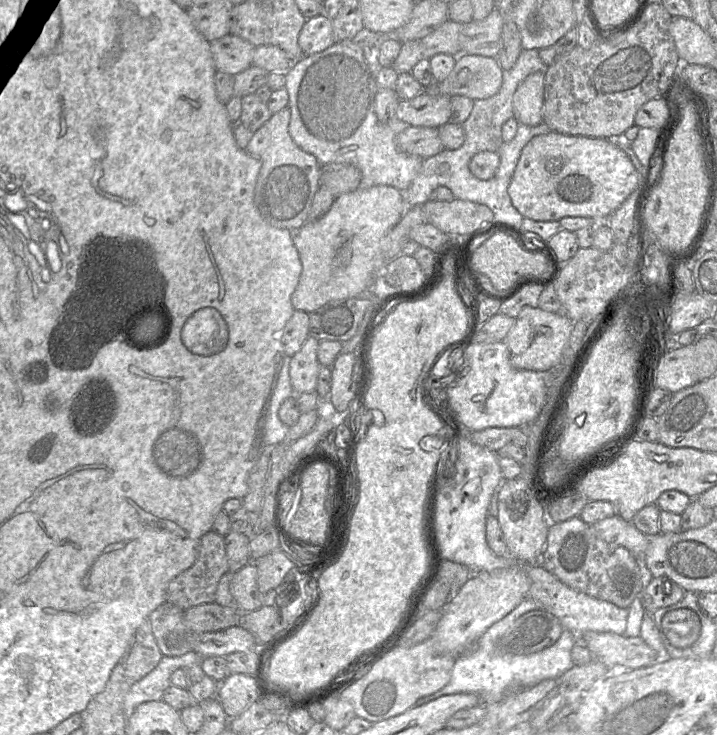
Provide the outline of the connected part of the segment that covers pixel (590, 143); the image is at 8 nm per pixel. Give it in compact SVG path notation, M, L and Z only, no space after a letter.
M550 131L534 136L524 146L508 194L522 216L532 220L559 221L565 216L607 219L638 184L639 173L614 141Z

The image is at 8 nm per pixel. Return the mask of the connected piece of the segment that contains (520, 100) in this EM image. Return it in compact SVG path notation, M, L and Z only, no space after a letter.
M533 72L513 95L513 114L519 123L535 126L543 121L545 73Z

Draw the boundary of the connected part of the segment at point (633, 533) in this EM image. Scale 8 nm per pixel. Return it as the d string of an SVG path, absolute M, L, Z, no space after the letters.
M619 515L604 518L590 525L592 532L600 539L627 548L634 555L643 555L649 545L649 537L639 531L632 521L626 521Z

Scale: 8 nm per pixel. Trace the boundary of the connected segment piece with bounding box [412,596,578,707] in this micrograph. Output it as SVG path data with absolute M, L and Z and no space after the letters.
M530 597L523 599L501 620L491 625L476 641L475 648L456 657L449 682L439 691L419 698L412 707L422 706L441 696L455 693L475 693L483 706L502 701L508 694L524 688L532 687L545 679L557 679L570 670L574 663L571 650L577 643L578 634L563 629L559 639L551 646L528 655L497 654L497 641L512 627L514 622L523 614L544 609L541 603Z

